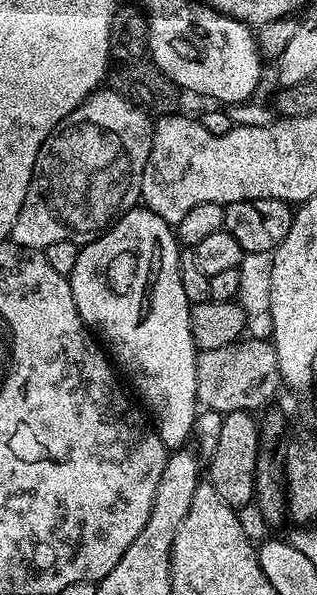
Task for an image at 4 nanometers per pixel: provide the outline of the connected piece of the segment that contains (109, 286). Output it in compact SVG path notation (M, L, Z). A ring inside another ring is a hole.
M145 208L128 211L95 242L88 242L79 249L76 268L68 277L82 321L95 335L110 341L108 350L117 369L130 377L133 393L142 397L141 405L160 440L167 448L185 447L186 437L191 437L194 419L200 410L196 396L196 360L200 351L193 342L191 305L180 280L180 243L171 223Z

